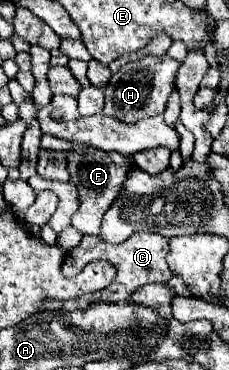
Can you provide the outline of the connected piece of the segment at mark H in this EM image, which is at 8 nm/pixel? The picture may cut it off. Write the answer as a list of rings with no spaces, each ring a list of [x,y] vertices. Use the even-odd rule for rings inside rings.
[[[167,53],[161,57],[147,55],[139,61],[125,63],[117,73],[113,73],[113,77],[109,79],[109,83],[105,87],[103,113],[109,117],[115,117],[119,121],[127,121],[127,123],[163,113],[165,105],[167,105],[167,97],[175,89],[175,77],[177,77],[179,65],[181,65],[181,61],[171,59]]]

